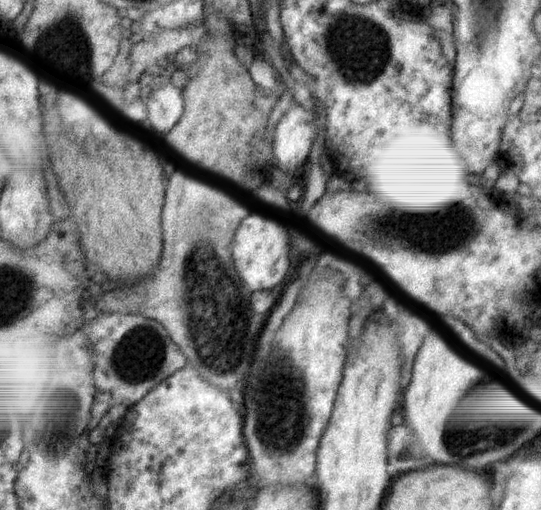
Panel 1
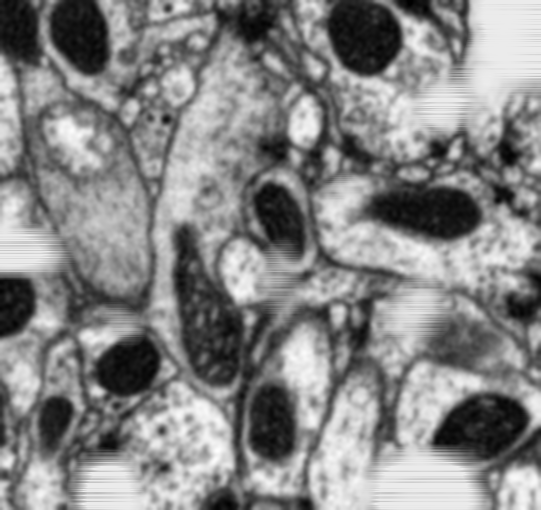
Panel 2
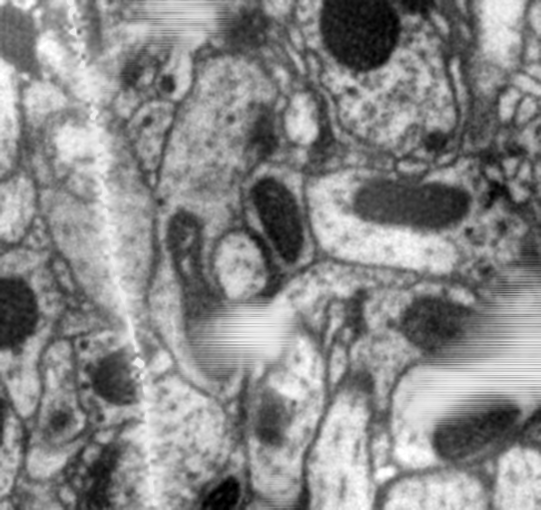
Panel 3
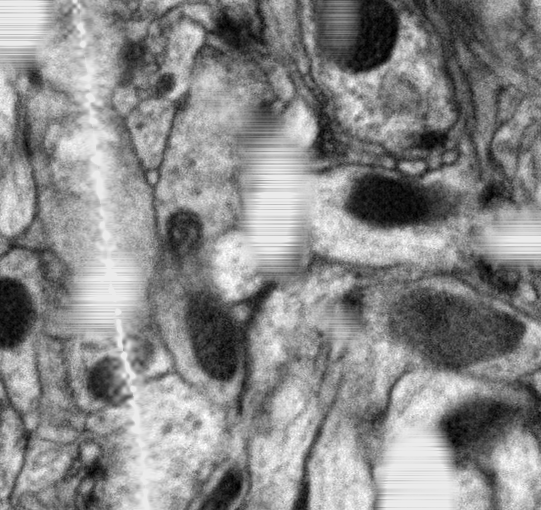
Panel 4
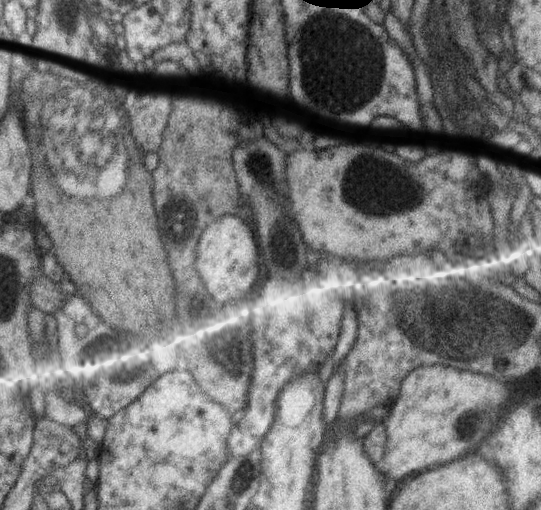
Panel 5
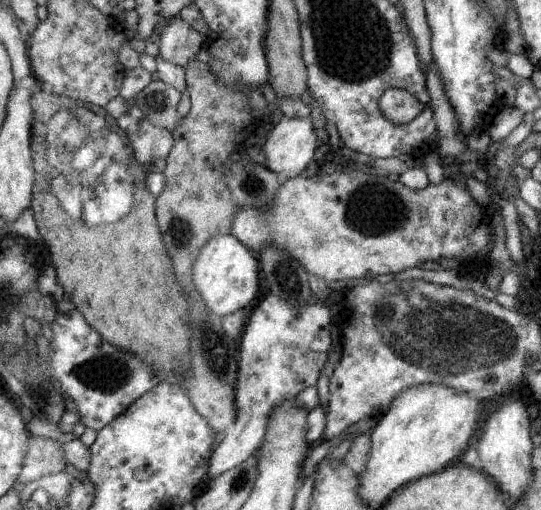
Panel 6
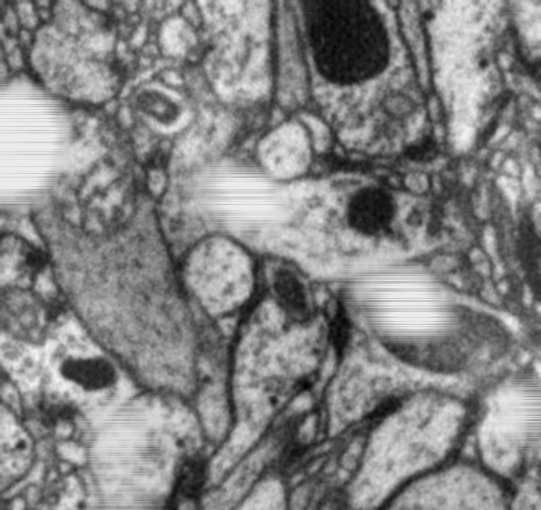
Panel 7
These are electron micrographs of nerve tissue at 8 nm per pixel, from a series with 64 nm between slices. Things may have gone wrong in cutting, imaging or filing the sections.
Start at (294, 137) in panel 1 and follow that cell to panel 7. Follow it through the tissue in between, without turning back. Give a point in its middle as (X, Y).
(284, 153)

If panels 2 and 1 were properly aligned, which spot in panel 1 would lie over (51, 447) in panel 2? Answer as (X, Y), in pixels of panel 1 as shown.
(57, 438)

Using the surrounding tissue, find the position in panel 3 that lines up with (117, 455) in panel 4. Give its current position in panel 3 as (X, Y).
(116, 453)

